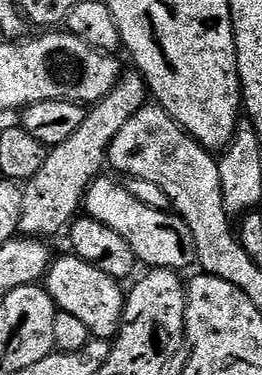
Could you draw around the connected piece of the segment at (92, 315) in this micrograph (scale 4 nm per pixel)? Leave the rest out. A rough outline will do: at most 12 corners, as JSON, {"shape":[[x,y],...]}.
{"shape":[[57,256],[46,288],[93,338],[115,338],[121,282],[81,257]]}

